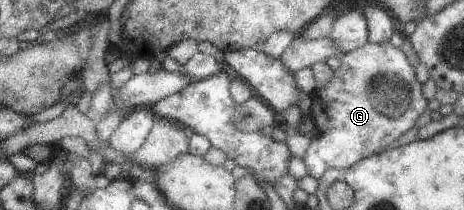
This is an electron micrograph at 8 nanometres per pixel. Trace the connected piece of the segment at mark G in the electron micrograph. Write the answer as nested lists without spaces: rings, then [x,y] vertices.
[[[365,42],[360,48],[340,55],[339,67],[331,72],[331,80],[325,86],[314,88],[310,94],[311,118],[313,124],[319,128],[321,137],[327,132],[339,132],[341,142],[347,142],[349,136],[349,158],[341,158],[341,168],[352,166],[364,157],[373,155],[378,150],[389,146],[393,140],[399,138],[415,125],[415,121],[427,109],[427,99],[421,94],[422,83],[415,80],[415,68],[409,65],[401,48],[395,48],[389,42],[372,44]]]

